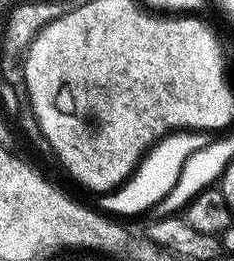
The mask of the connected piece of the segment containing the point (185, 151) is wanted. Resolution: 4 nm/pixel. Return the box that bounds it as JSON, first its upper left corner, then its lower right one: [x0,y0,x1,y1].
[101,130,212,216]

